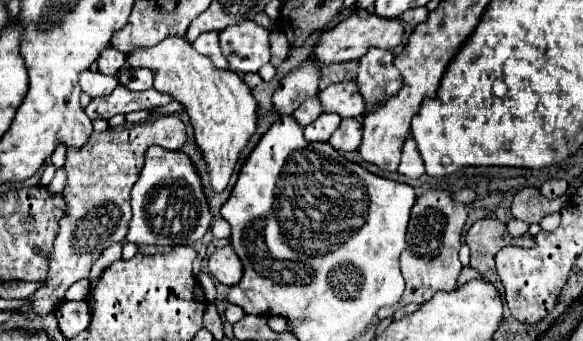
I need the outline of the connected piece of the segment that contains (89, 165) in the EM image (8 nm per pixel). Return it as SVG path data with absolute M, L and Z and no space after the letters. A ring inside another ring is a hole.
M177 116L153 118L133 128L95 132L83 148L67 148L65 174L67 182L61 192L67 208L59 220L59 232L49 252L49 270L45 284L37 288L27 300L31 308L19 308L19 312L33 320L37 316L51 314L63 300L65 290L89 276L93 262L99 258L101 250L111 244L123 242L129 222L131 222L131 188L137 182L145 152L149 146L163 146L165 150L179 150L185 144L185 124Z

